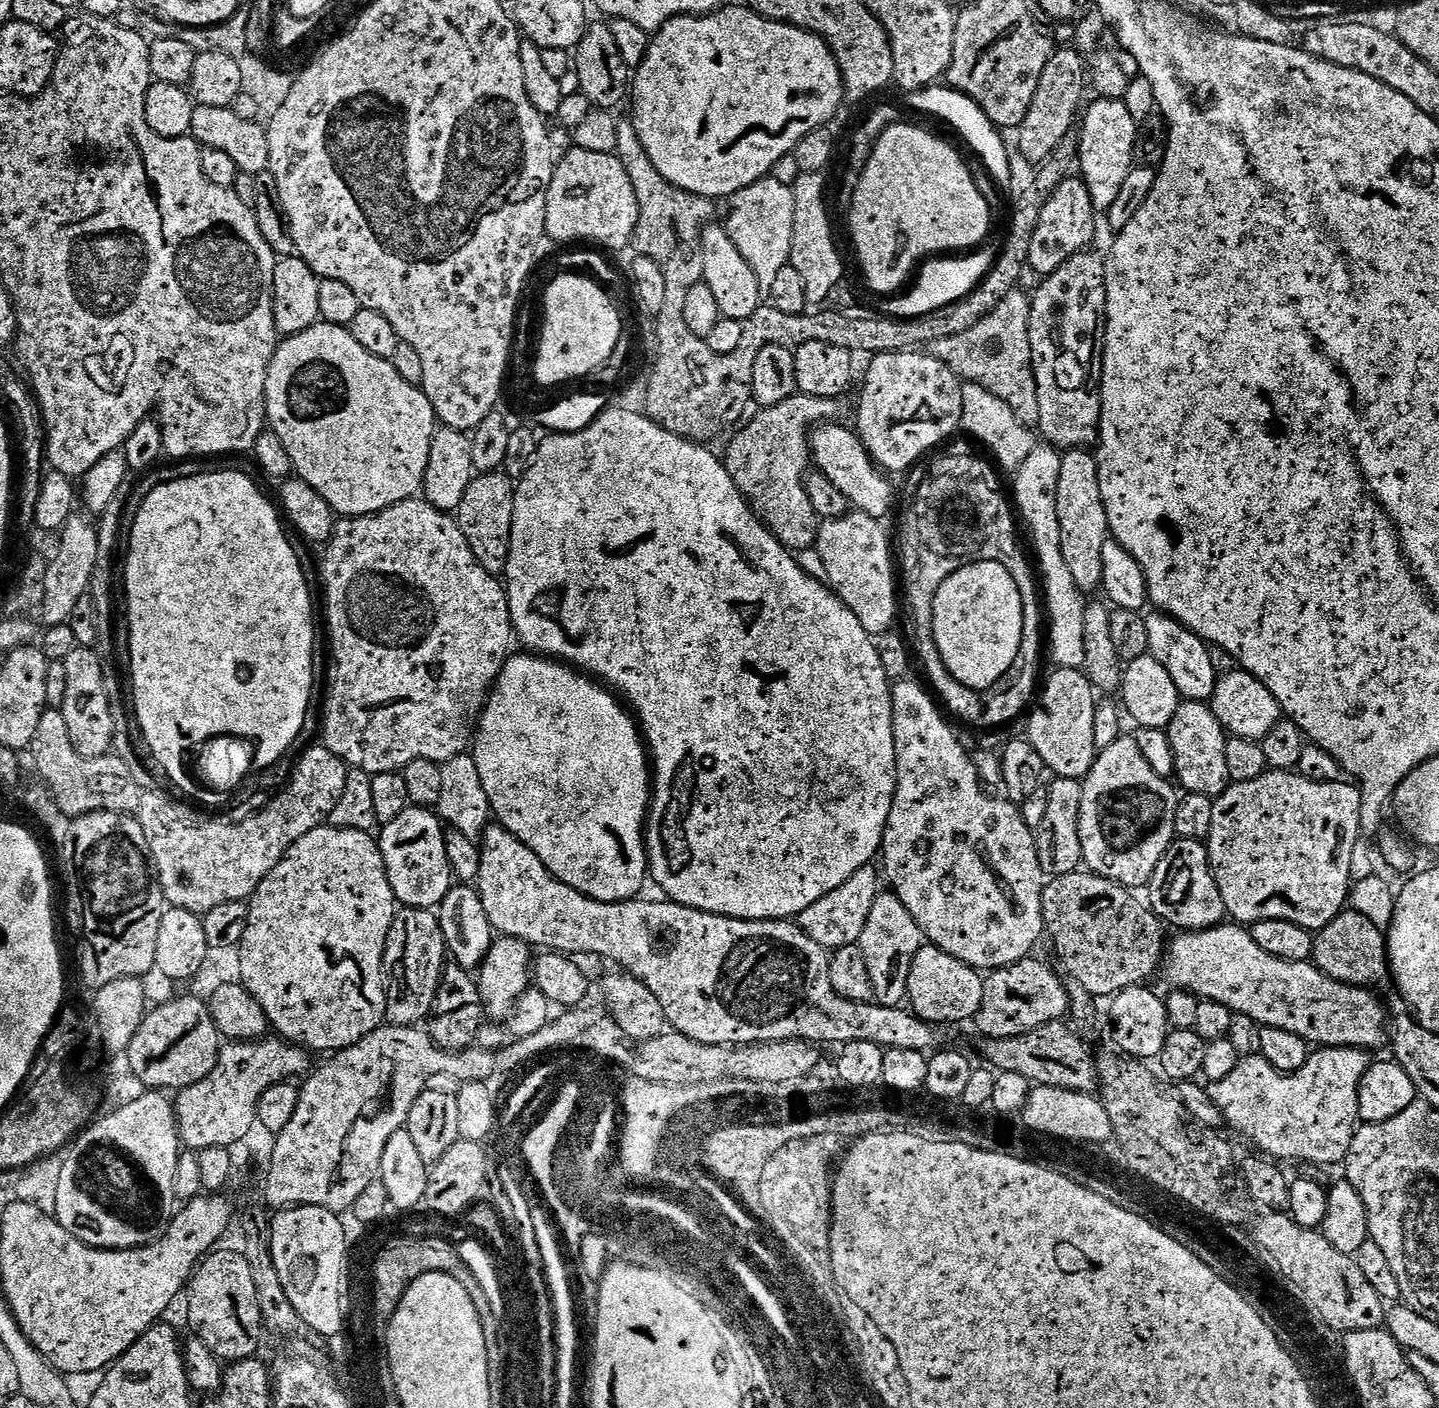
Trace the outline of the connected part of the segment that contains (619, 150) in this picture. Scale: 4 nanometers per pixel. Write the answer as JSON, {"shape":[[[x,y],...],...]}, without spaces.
{"shape":[[[622,134],[618,138],[615,156],[622,162],[634,186],[634,194],[638,198],[640,213],[636,232],[704,232],[713,223],[716,208],[711,199],[674,186],[650,162],[650,154],[646,154],[646,146],[635,134]]]}

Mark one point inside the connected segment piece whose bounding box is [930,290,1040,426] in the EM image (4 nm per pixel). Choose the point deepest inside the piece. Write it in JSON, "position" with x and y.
{"position":[994,352]}

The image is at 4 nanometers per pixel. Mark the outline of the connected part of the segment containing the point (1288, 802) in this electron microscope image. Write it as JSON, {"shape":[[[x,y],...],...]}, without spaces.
{"shape":[[[1269,770],[1253,780],[1241,780],[1229,783],[1227,790],[1221,796],[1215,797],[1213,806],[1213,826],[1206,839],[1208,857],[1212,863],[1212,873],[1218,882],[1218,890],[1222,890],[1222,902],[1226,902],[1228,916],[1237,925],[1253,926],[1262,920],[1285,920],[1288,923],[1296,923],[1302,928],[1319,930],[1325,928],[1334,917],[1345,911],[1350,900],[1350,889],[1353,881],[1350,874],[1350,864],[1354,853],[1354,846],[1362,837],[1362,793],[1355,783],[1341,782],[1338,784],[1323,784],[1322,782],[1310,782],[1302,778],[1295,771],[1277,772]]]}

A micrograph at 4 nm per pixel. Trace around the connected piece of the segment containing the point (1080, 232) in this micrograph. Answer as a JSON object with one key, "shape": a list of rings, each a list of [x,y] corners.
{"shape":[[[1065,178],[1052,191],[1051,196],[1044,204],[1038,218],[1038,226],[1034,230],[1034,242],[1030,242],[1028,268],[1037,272],[1037,277],[1043,278],[1054,274],[1058,266],[1062,266],[1074,254],[1085,251],[1088,244],[1096,236],[1096,219],[1098,213],[1092,204],[1090,190],[1085,186],[1083,179]]]}

